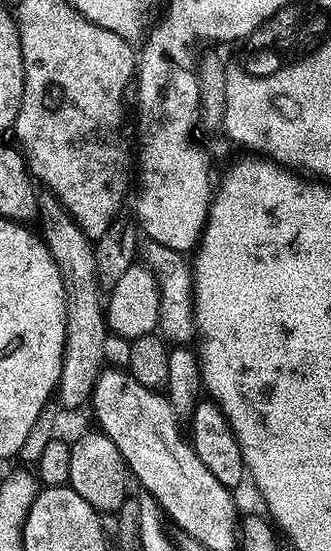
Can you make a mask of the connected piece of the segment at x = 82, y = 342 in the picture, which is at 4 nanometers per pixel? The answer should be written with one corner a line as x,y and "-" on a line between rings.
49,192
38,194
36,222
42,225
40,237
50,249
52,260
56,260
60,268
60,280
66,293
66,352
62,356
62,371
56,398
63,407
66,405
68,409
74,410
85,402
87,405
93,399
98,378
106,366
104,340
108,337
108,327
104,298
96,276
94,244
76,225
70,213

